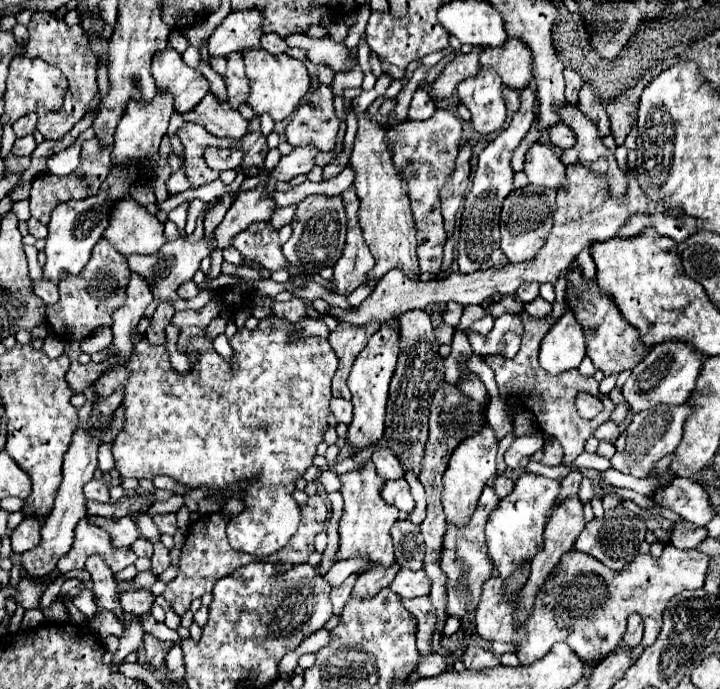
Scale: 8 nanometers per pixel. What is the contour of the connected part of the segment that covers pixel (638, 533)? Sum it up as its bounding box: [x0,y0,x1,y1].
[574,510,646,570]

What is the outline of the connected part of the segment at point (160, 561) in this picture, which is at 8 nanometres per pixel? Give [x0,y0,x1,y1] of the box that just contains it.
[152,542,170,576]

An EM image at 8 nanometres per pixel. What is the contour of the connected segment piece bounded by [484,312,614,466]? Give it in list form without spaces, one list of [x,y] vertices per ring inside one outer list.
[[[518,312],[518,316],[522,318],[522,324],[524,324],[520,352],[514,358],[504,358],[500,354],[492,354],[492,356],[486,356],[484,360],[494,370],[500,398],[502,400],[516,398],[522,402],[524,408],[532,410],[538,428],[548,428],[548,436],[554,436],[564,446],[562,464],[572,466],[576,456],[584,450],[584,444],[592,436],[594,428],[598,428],[602,422],[606,422],[610,418],[610,412],[614,410],[614,402],[608,396],[602,396],[604,410],[594,420],[580,418],[580,414],[576,412],[574,398],[578,392],[598,392],[598,382],[594,378],[582,376],[578,370],[568,370],[568,372],[562,372],[558,376],[544,372],[544,368],[540,368],[540,364],[538,364],[540,340],[542,340],[542,336],[548,334],[548,330],[554,326],[556,320],[552,316],[530,318],[526,312]]]

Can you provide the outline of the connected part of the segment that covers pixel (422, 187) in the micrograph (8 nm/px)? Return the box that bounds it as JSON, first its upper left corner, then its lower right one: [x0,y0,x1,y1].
[386,112,462,272]

